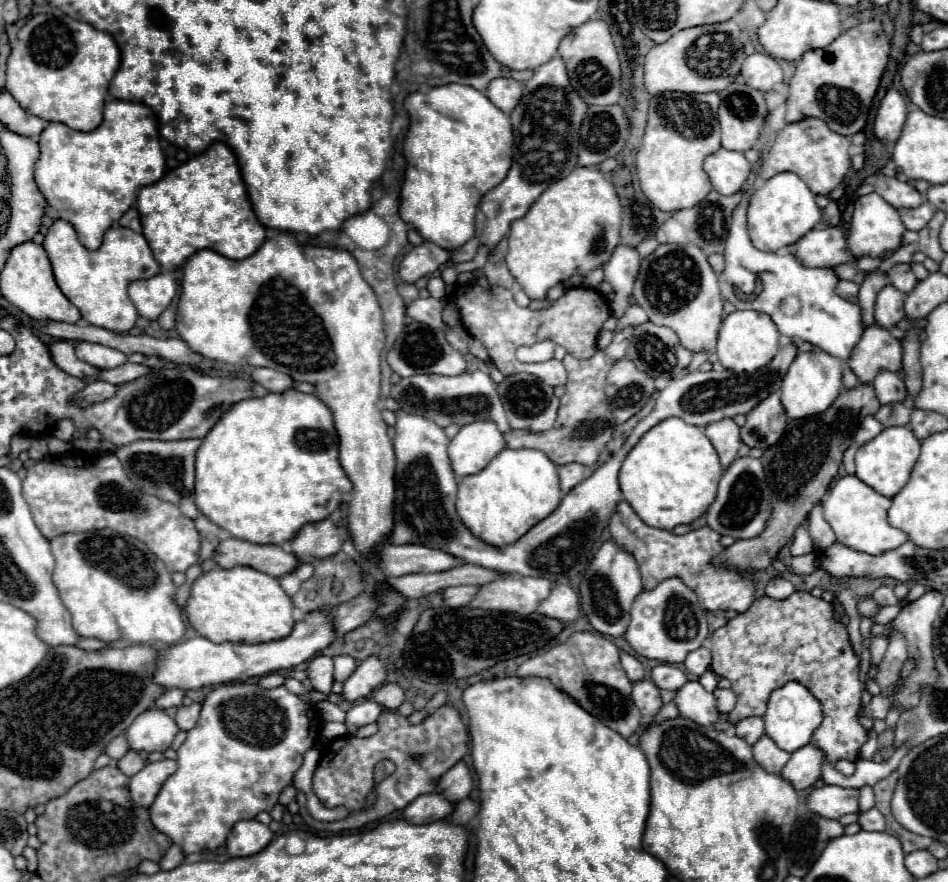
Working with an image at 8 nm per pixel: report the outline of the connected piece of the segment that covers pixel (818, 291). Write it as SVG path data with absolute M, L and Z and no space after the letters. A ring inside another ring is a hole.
M747 198L737 206L733 214L733 226L725 242L725 270L719 276L721 294L741 310L751 308L769 314L781 334L811 342L823 352L847 360L847 354L851 354L851 346L855 346L855 342L859 342L859 334L863 334L861 308L835 294L835 284L839 278L831 268L805 268L795 260L791 248L783 248L779 252L757 250L749 240L746 213ZM735 262L741 262L745 270L761 280L753 294L737 294L733 290Z

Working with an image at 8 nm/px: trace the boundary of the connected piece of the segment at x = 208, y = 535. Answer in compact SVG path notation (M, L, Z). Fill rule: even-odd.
M199 516L199 518L195 520L195 528L197 528L199 536L201 536L201 560L211 558L213 550L217 548L217 544L219 544L221 540L229 538L229 532L227 532L227 530L219 528L217 524L213 524L213 522L211 522L209 518L205 518L205 516Z

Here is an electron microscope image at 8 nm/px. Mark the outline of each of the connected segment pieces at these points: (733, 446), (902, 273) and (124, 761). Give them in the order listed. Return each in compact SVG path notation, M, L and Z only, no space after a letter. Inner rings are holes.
M725 418L725 420L709 424L705 428L705 434L711 440L711 444L715 446L719 460L721 460L721 466L727 468L737 458L737 452L739 452L739 446L741 446L739 426L733 420Z
M895 264L895 266L887 272L887 276L889 276L889 284L895 286L897 290L905 292L905 294L911 292L911 290L915 288L915 284L917 284L917 278L915 278L915 274L911 272L909 264Z
M129 750L121 760L117 760L117 766L119 770L123 770L123 774L135 776L145 766L145 760L135 750Z

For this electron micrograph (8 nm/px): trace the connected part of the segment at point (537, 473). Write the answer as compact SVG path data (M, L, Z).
M505 448L479 474L465 476L459 482L457 514L475 538L491 546L509 546L527 534L535 522L547 518L561 498L557 466L543 452Z

